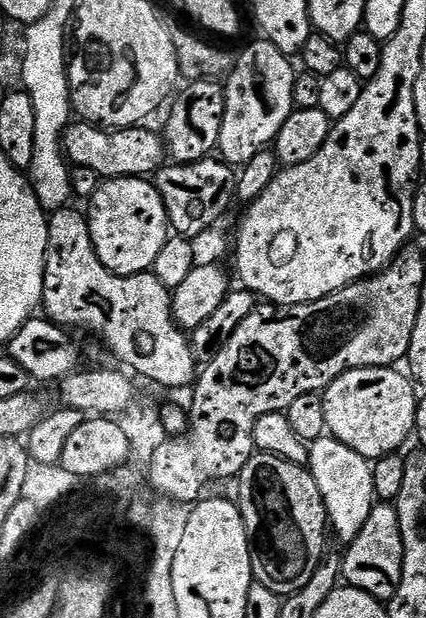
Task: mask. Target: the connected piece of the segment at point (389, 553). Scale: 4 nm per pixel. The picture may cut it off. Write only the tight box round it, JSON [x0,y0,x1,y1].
[341,502,403,602]

